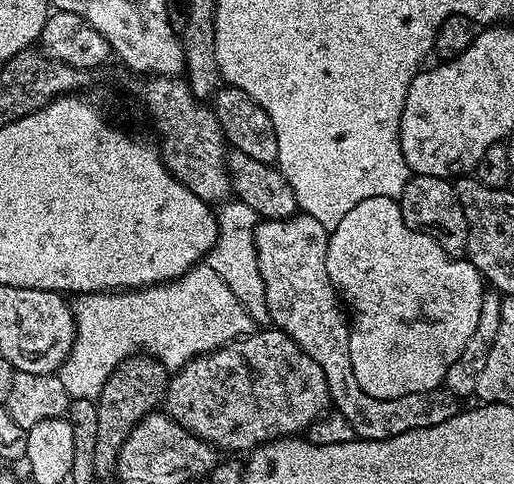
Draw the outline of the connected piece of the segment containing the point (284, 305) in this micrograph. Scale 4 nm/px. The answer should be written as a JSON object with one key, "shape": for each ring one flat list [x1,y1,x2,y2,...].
{"shape":[[298,212,281,221,262,220,260,224,253,233,253,245,257,248,255,260,261,285,267,295,269,321,299,343,299,347,323,367,332,408,347,419,360,440,391,439,407,431,435,427,456,415,459,405,448,391,403,395,390,401,364,393,355,379,349,358,347,313,339,304,337,292,327,275,325,256,329,233,323,223,307,213]]}

